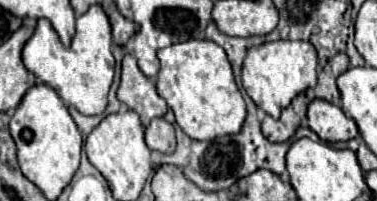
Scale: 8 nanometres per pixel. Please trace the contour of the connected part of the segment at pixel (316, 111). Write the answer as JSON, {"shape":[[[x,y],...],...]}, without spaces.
{"shape":[[[313,99],[307,107],[307,125],[323,139],[329,143],[335,141],[349,141],[359,135],[357,125],[353,119],[349,119],[341,107],[323,101],[323,99]]]}

